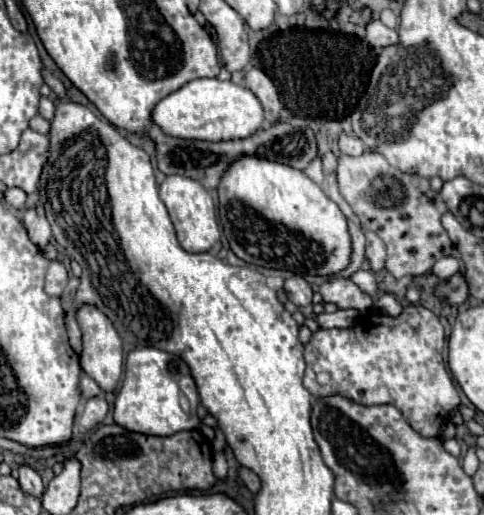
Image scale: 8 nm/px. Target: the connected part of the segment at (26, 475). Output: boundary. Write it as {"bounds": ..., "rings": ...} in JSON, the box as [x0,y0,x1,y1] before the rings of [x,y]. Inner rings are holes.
{"bounds":[18,465,44,497],"rings":[[[20,465],[20,467],[18,467],[18,473],[20,473],[18,483],[20,483],[20,487],[22,487],[26,493],[30,493],[30,495],[34,495],[34,497],[40,497],[40,495],[44,493],[42,479],[40,479],[40,475],[38,475],[30,465]]]}

